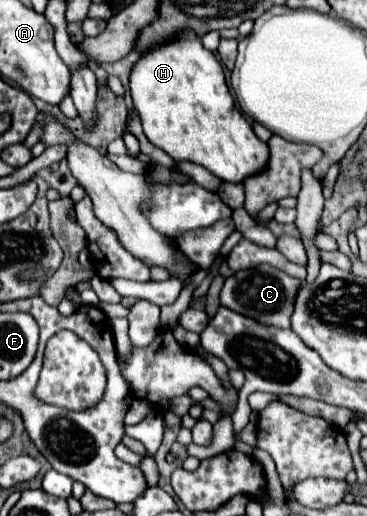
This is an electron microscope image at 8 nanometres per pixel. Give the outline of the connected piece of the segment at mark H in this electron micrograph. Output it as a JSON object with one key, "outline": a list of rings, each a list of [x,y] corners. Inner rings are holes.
{"outline":[[[197,36],[173,40],[173,44],[141,56],[131,68],[129,86],[145,136],[173,160],[201,164],[227,182],[241,182],[267,164],[267,144],[255,136],[251,124],[235,106],[221,62]]]}

